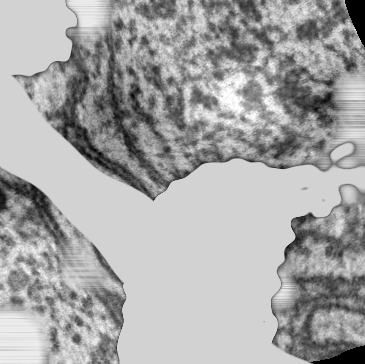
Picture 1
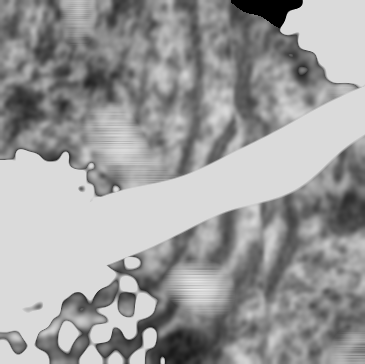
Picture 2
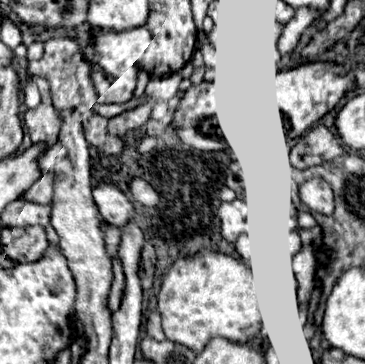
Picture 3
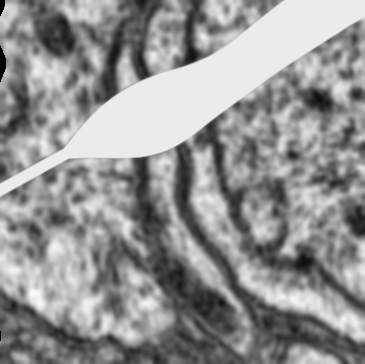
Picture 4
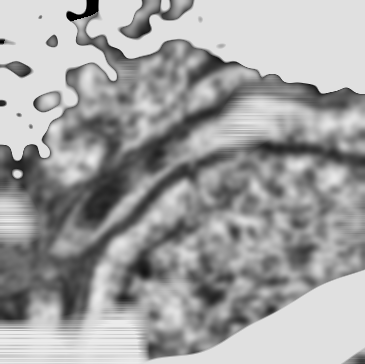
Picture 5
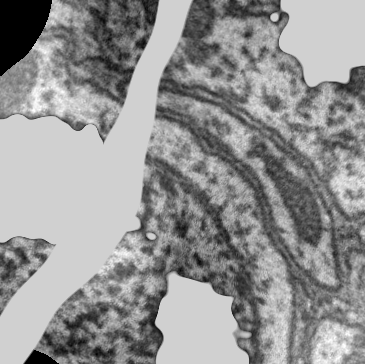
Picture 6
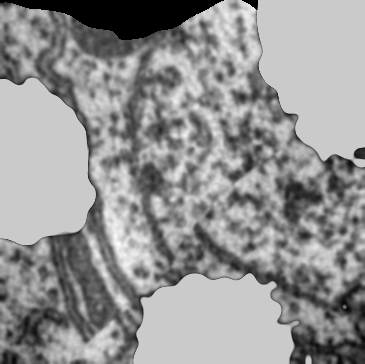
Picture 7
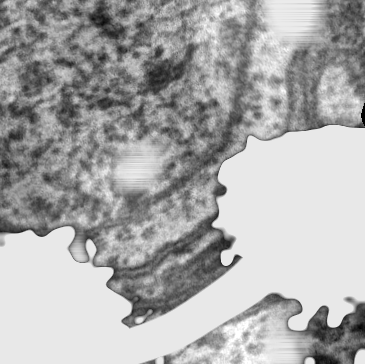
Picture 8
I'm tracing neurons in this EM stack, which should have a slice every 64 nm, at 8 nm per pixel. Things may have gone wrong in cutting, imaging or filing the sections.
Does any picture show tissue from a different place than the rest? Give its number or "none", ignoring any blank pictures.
3

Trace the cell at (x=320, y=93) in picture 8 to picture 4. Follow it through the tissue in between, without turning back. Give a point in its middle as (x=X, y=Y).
(x=301, y=363)

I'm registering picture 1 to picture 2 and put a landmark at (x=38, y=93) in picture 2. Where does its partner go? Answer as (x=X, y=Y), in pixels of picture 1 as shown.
(x=270, y=70)

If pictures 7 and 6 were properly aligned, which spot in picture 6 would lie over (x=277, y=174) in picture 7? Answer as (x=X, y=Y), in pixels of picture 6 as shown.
(x=154, y=290)

